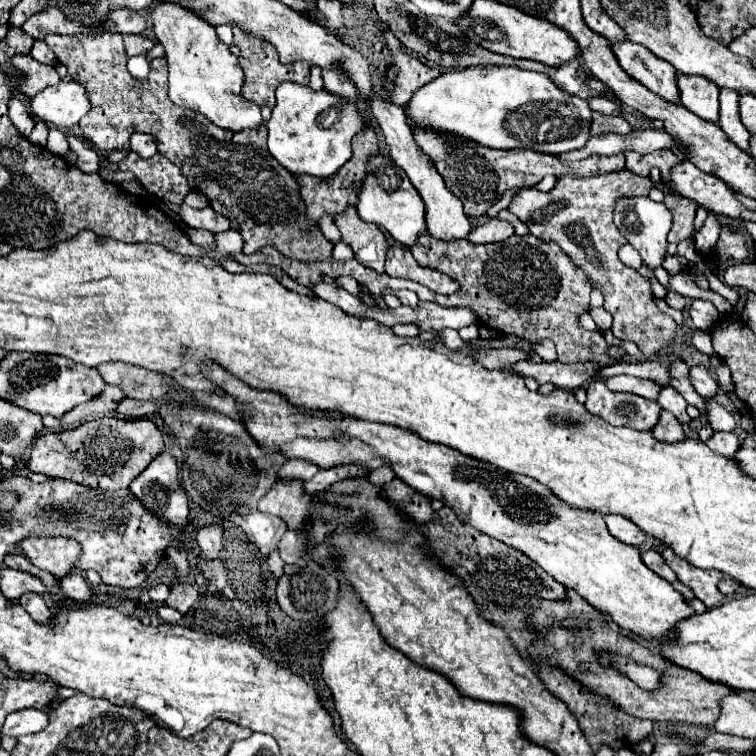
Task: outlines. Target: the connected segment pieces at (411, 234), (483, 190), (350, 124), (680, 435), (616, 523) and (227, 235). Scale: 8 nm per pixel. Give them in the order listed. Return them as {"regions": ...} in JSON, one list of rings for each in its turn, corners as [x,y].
{"regions":[[[[387,153],[371,155],[367,165],[367,175],[357,193],[357,213],[363,221],[375,223],[381,229],[389,231],[389,235],[401,243],[403,247],[411,247],[419,233],[425,233],[425,205],[419,193],[413,189],[405,171],[399,169]]],[[[411,127],[415,143],[431,157],[435,163],[435,169],[443,177],[445,185],[451,189],[453,195],[457,195],[463,201],[463,209],[469,217],[483,217],[485,211],[501,199],[501,195],[509,189],[519,187],[535,187],[545,175],[575,175],[575,177],[591,177],[601,173],[611,173],[625,169],[625,157],[619,155],[591,155],[583,161],[561,161],[555,155],[537,153],[537,151],[525,151],[525,149],[491,149],[485,145],[479,145],[471,139],[459,137],[457,133],[437,131],[429,127]]],[[[285,81],[277,87],[277,105],[267,121],[269,153],[295,177],[303,173],[327,177],[351,159],[351,139],[365,129],[363,123],[365,117],[357,103],[325,89],[313,91],[305,85]]],[[[661,411],[661,415],[659,415],[659,421],[657,421],[657,425],[653,427],[653,435],[655,435],[655,439],[659,439],[659,441],[679,441],[679,439],[685,439],[685,431],[683,431],[683,425],[675,419],[675,415],[673,413],[669,413],[669,411]]],[[[605,515],[603,517],[607,527],[609,527],[609,533],[619,539],[621,543],[627,543],[627,545],[641,545],[645,541],[645,533],[629,519],[621,517],[621,515]]],[[[235,229],[217,233],[215,241],[217,241],[217,243],[215,243],[215,251],[221,251],[221,255],[239,253],[241,247],[243,247],[243,239],[241,239],[239,231],[235,231]]]]}

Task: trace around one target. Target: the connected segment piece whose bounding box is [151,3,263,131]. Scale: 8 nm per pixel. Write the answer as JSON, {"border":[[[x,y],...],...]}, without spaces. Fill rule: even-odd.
{"border":[[[159,3],[151,11],[153,31],[165,49],[169,67],[169,99],[185,109],[205,115],[211,123],[229,131],[257,129],[263,125],[261,109],[249,103],[243,93],[243,69],[237,57],[215,35],[215,27],[185,7]]]}

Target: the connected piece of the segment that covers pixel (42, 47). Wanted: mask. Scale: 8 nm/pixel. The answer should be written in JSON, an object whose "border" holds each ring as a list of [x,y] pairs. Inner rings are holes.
{"border":[[[35,41],[35,43],[33,43],[31,57],[37,59],[37,61],[41,61],[41,63],[47,63],[47,65],[55,65],[55,63],[57,63],[53,51],[47,47],[45,41]]]}

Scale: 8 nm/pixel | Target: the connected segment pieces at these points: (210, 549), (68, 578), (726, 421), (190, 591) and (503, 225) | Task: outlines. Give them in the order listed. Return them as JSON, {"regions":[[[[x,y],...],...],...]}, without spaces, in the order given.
{"regions":[[[[203,525],[197,531],[197,545],[201,549],[203,559],[217,559],[219,557],[221,535],[223,535],[223,529],[219,525]]],[[[71,571],[69,575],[65,575],[63,579],[59,579],[59,589],[63,591],[63,597],[71,599],[71,601],[77,601],[77,603],[83,603],[83,601],[89,601],[91,599],[91,587],[89,583],[85,581],[85,577],[77,571]]],[[[705,399],[705,411],[707,411],[707,419],[709,419],[709,425],[713,431],[733,431],[735,429],[733,415],[727,413],[713,399]]],[[[173,583],[169,597],[163,601],[163,605],[177,609],[179,613],[187,613],[189,607],[197,601],[199,589],[189,583]]],[[[487,219],[481,225],[475,225],[471,235],[467,237],[471,243],[493,243],[493,241],[505,241],[515,233],[513,225],[501,219]]]]}

